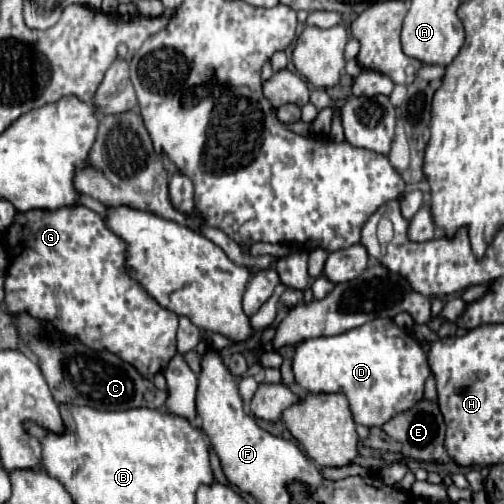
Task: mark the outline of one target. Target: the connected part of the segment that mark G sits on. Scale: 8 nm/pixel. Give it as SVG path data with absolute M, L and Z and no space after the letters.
M78 205L78 207L62 207L58 211L26 211L26 213L16 213L14 217L14 223L8 227L6 231L6 251L8 251L8 259L10 259L10 267L8 267L8 273L6 273L6 281L4 281L4 307L6 307L6 313L8 315L20 315L20 313L28 313L40 321L48 321L52 323L58 331L78 339L80 343L84 343L86 347L92 347L94 351L108 351L108 353L114 353L118 355L120 359L124 359L126 363L130 363L132 367L136 367L136 371L140 371L144 377L152 377L160 371L164 371L164 367L170 363L172 355L176 355L176 331L178 331L178 315L160 307L146 291L144 287L130 277L128 269L126 269L126 251L128 251L128 245L114 233L108 229L108 225L104 223L104 219L90 211L88 207L84 205Z

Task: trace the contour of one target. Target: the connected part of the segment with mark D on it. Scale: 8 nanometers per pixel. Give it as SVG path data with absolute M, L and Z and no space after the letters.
M374 319L334 337L306 339L296 347L292 371L296 383L306 393L346 395L354 421L366 427L378 427L392 419L392 415L408 411L412 403L424 397L424 383L430 377L422 345L392 319Z

